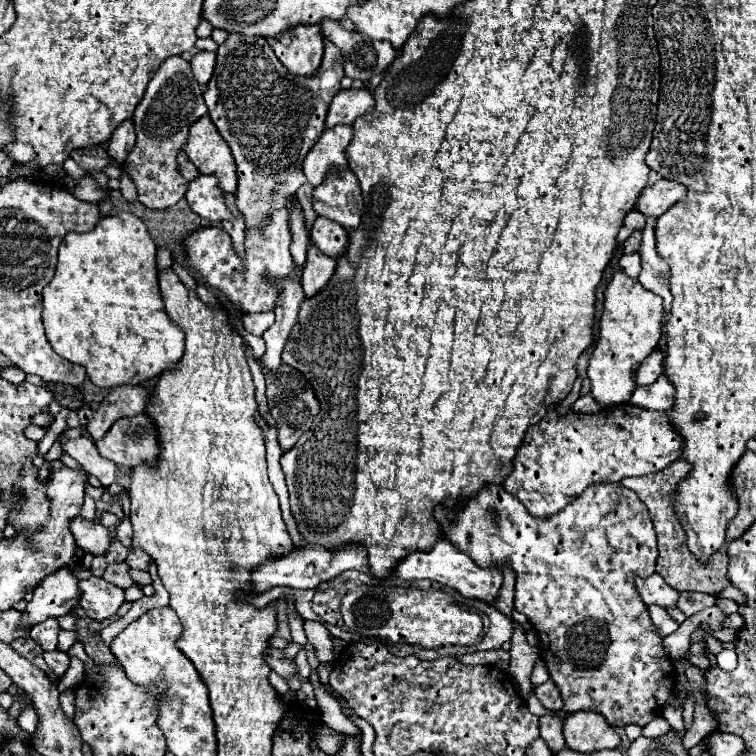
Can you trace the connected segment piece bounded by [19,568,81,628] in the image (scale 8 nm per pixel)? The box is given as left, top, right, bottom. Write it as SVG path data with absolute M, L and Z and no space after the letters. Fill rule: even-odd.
M61 568L53 576L47 576L33 590L33 600L25 606L19 622L21 628L31 628L51 616L65 616L71 612L81 596L77 582L79 580L69 572L69 568Z

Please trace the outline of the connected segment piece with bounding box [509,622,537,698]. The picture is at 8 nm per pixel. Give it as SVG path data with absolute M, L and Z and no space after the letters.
M515 622L515 632L511 638L511 652L509 654L511 654L509 674L515 680L519 694L523 698L527 698L531 688L533 688L529 682L529 676L531 676L531 670L533 670L535 660L537 660L537 650L527 644L525 632L523 632L521 624L517 624L517 622Z

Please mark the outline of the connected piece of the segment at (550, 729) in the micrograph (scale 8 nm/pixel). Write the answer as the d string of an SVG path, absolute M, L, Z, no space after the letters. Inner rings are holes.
M541 716L539 718L539 732L541 738L549 744L549 748L553 752L559 752L565 748L565 740L563 740L563 720L559 716Z

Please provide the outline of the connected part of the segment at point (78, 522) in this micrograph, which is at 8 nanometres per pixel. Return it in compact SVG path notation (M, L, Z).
M77 516L69 522L69 530L75 538L75 544L93 556L103 556L109 544L113 542L113 538L109 536L109 530L101 526L97 520L91 522L91 520Z

